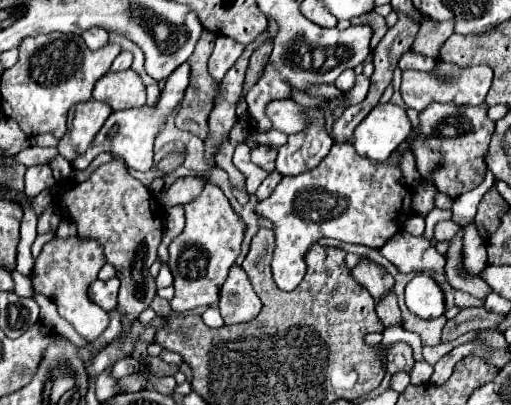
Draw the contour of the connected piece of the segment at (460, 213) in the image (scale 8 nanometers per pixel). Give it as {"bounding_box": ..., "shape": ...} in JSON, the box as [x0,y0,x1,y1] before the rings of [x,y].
{"bounding_box":[453,169,495,227],"shape":[[[487,169],[485,179],[483,179],[483,183],[481,183],[479,187],[475,187],[475,189],[463,193],[463,195],[459,195],[459,197],[455,199],[455,203],[453,203],[453,221],[455,221],[455,223],[459,223],[459,225],[463,227],[463,225],[467,225],[467,223],[475,217],[475,211],[477,211],[479,201],[481,201],[481,197],[487,193],[487,189],[493,185],[493,181],[495,181],[495,177],[493,177],[493,173]]]}

